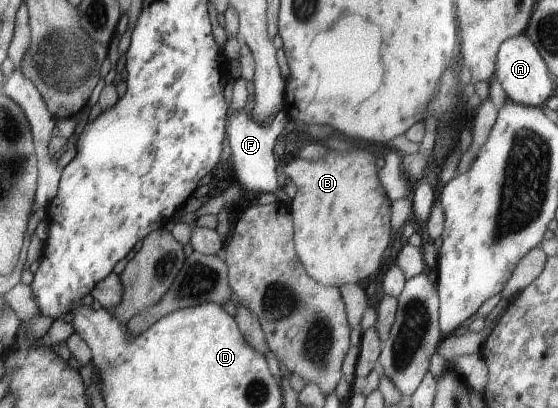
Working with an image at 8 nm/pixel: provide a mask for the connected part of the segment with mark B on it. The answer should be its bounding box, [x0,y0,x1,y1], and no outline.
[278,149,391,286]

